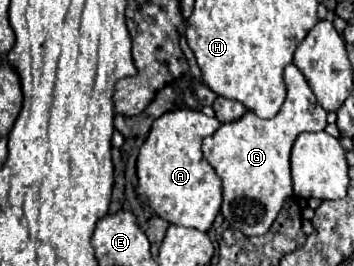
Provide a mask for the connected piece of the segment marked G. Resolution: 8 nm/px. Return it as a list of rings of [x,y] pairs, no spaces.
[[[289,64],[283,78],[287,96],[275,118],[263,120],[253,116],[253,112],[247,112],[235,122],[221,124],[213,136],[203,140],[203,156],[223,182],[221,214],[245,236],[263,236],[271,228],[285,200],[293,196],[289,152],[295,138],[301,132],[319,132],[327,126],[327,112],[319,106],[301,70],[295,64]]]

